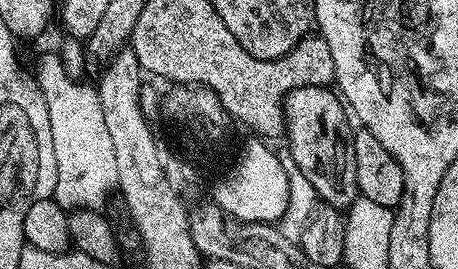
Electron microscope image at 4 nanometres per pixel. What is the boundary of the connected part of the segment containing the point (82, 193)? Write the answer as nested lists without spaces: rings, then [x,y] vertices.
[[[59,52],[44,54],[38,61],[36,84],[40,88],[50,118],[58,177],[53,198],[64,210],[91,210],[103,208],[108,194],[117,186],[114,165],[114,145],[102,117],[95,86],[70,78]]]

